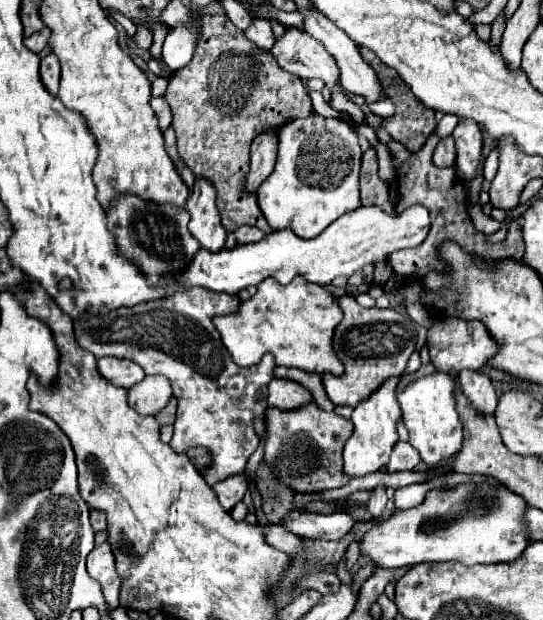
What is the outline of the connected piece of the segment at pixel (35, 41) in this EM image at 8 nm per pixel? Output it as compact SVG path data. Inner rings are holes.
M44 27L42 31L38 31L38 33L30 35L30 37L26 37L26 39L24 39L24 45L26 45L30 51L40 53L40 51L48 45L48 39L50 39L50 29Z

